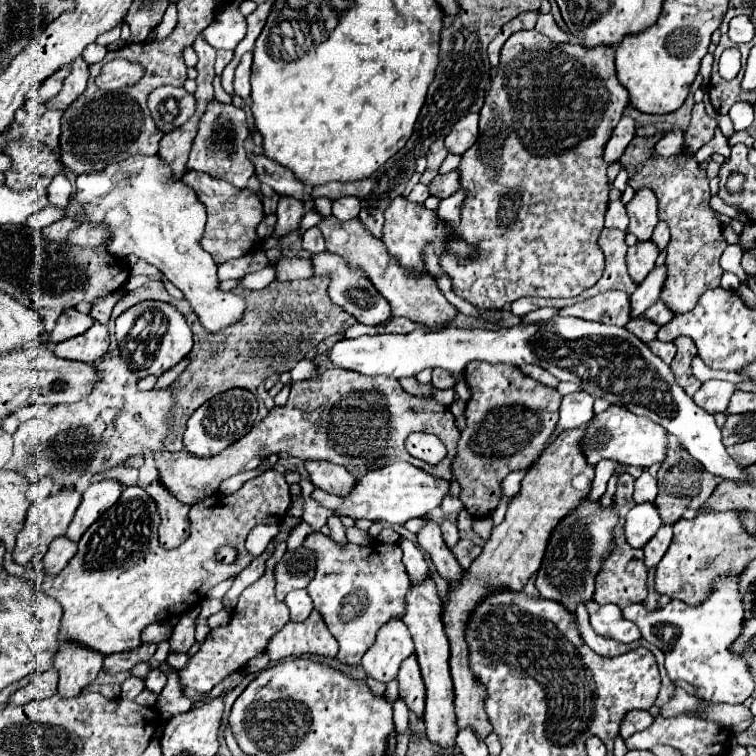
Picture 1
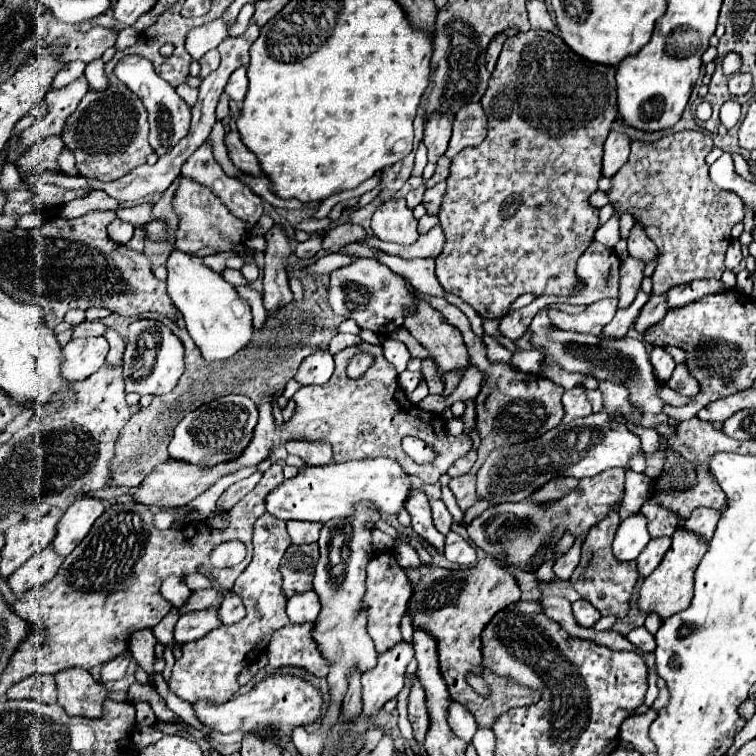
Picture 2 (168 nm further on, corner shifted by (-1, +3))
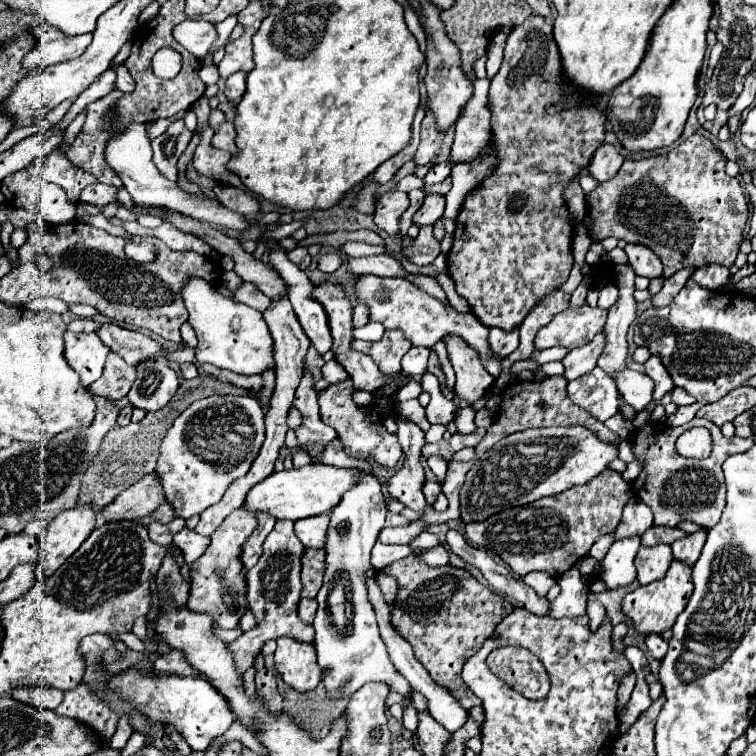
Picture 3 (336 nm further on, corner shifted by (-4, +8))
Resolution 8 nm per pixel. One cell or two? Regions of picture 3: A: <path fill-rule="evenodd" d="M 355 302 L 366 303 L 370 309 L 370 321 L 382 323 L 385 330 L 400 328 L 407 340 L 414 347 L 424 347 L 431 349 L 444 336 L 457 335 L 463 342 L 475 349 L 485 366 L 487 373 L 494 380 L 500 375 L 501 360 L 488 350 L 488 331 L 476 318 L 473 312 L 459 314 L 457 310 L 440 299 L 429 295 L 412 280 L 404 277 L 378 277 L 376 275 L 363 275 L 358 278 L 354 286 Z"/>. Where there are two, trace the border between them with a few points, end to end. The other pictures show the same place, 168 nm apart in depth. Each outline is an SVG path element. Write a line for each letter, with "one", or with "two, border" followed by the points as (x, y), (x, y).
A: one

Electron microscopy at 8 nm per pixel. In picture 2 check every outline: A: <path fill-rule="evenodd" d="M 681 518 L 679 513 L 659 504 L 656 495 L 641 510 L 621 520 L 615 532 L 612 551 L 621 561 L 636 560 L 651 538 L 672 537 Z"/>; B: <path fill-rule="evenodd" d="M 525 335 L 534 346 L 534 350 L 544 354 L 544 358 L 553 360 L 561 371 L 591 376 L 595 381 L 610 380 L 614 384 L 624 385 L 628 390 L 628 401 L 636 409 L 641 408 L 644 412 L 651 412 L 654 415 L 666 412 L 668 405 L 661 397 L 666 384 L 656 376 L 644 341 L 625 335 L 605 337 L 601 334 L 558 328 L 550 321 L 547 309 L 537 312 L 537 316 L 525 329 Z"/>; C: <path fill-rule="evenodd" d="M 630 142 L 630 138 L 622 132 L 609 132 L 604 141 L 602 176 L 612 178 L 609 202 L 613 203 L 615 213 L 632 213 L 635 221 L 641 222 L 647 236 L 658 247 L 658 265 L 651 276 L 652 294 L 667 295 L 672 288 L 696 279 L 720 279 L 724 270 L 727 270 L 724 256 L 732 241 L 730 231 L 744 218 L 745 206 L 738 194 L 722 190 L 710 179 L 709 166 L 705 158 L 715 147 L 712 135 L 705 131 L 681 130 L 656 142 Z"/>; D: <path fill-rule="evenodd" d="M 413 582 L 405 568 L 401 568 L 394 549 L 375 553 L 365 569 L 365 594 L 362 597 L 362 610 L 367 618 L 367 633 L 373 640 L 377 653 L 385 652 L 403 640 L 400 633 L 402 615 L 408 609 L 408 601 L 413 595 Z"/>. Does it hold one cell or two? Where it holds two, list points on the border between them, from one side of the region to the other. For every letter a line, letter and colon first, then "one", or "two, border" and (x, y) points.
A: two, border (639, 510), (647, 520), (647, 531), (651, 537)
B: one
C: two, border (631, 143), (627, 159), (612, 177)
D: one

